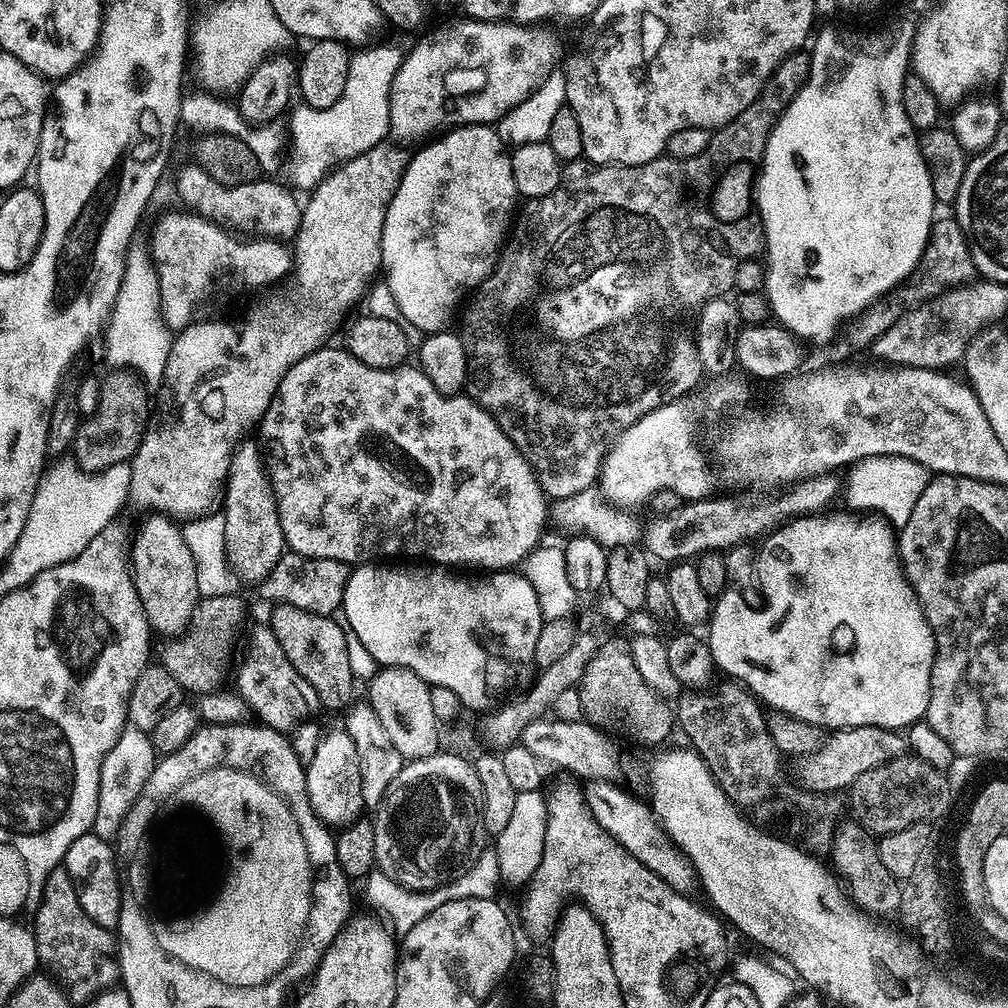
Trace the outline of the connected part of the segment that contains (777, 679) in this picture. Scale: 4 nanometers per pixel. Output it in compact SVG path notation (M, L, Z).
M851 511L829 514L802 514L797 518L789 519L783 523L773 534L767 535L764 545L756 552L756 578L765 605L760 609L751 609L743 600L740 590L727 590L715 597L712 606L712 615L706 625L706 639L708 649L714 658L717 669L724 672L726 677L739 682L747 688L757 700L767 702L771 709L786 712L806 722L818 726L822 730L839 730L853 728L854 726L882 726L907 730L913 724L923 721L926 706L930 702L930 674L934 666L936 643L934 634L926 622L926 614L914 594L907 577L904 576L904 566L900 563L900 549L898 536L893 525L876 514L859 515Z

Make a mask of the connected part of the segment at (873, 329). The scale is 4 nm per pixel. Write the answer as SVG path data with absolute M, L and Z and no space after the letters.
M937 219L933 223L932 235L928 237L928 244L924 247L916 270L888 295L873 301L847 321L849 346L871 349L876 339L886 334L886 330L890 330L890 326L894 326L894 322L898 322L908 309L915 308L917 304L922 304L950 288L965 284L976 275L976 267L972 265L972 259L968 254L968 244L965 243L964 235L956 225L955 219Z

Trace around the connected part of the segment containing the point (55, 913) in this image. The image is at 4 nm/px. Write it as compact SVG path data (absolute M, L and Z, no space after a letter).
M63 866L50 870L40 905L36 907L32 933L36 936L39 967L56 981L73 1005L87 1005L120 980L118 940L109 929L98 926L98 922L82 910L76 886Z

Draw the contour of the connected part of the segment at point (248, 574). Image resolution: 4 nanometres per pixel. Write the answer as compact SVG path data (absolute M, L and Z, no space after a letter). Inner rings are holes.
M241 443L232 456L228 482L222 497L224 552L228 555L228 566L232 569L233 577L237 581L245 580L246 583L256 586L268 577L270 570L274 570L286 551L286 545L261 449L255 443L248 443Z

